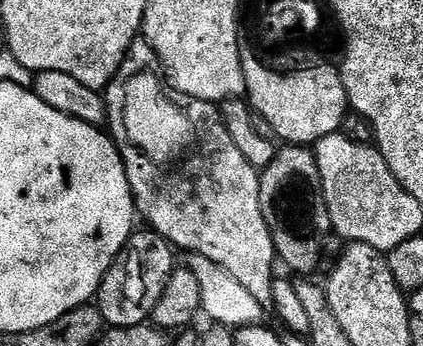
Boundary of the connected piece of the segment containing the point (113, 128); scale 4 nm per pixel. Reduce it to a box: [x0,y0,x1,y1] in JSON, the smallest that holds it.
[104,37,276,309]

